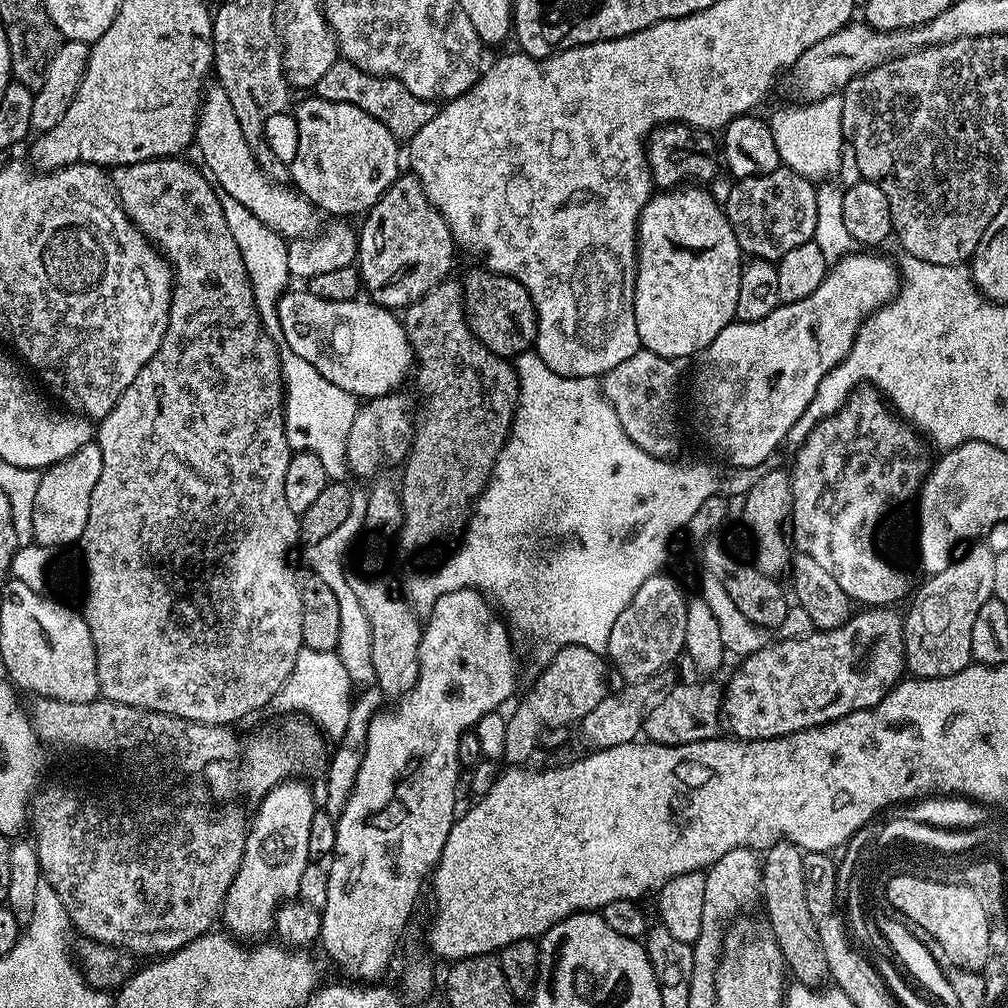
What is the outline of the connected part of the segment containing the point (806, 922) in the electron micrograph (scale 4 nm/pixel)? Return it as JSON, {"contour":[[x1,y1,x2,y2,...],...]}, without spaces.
{"contour":[[781,842,763,853,760,865,760,896,764,900,764,912,768,915,767,927,784,959,784,967,791,979,811,988,823,985,829,979,826,954,818,938,818,921,806,907,806,888,802,878,804,852,795,844]]}

